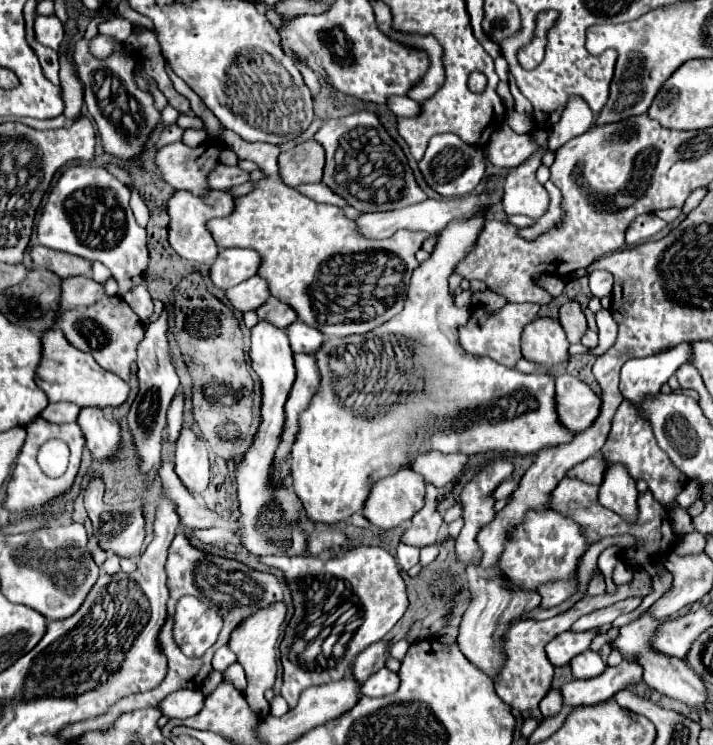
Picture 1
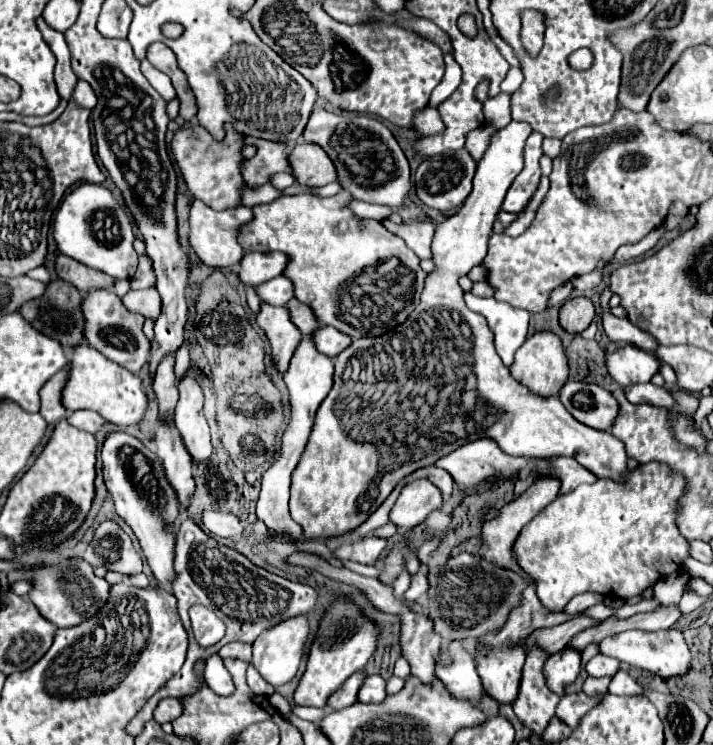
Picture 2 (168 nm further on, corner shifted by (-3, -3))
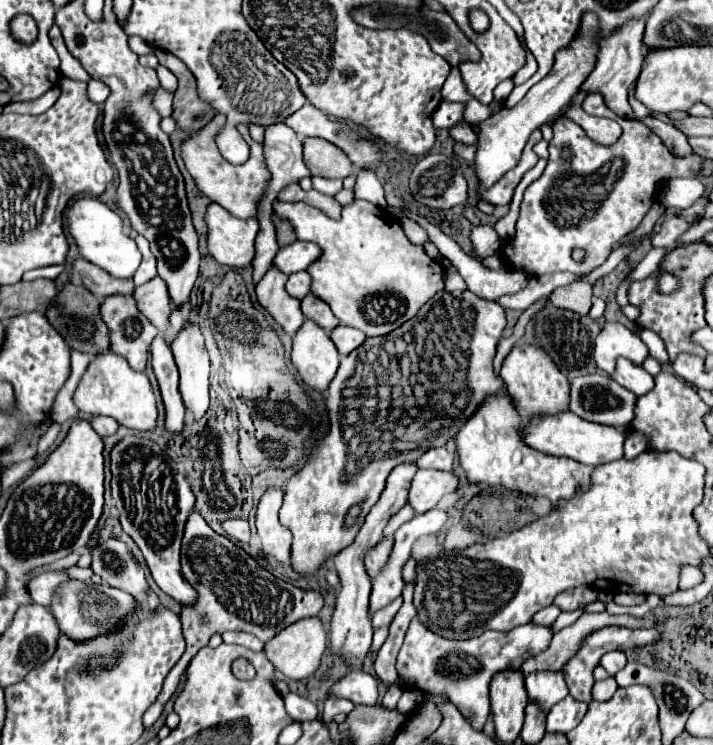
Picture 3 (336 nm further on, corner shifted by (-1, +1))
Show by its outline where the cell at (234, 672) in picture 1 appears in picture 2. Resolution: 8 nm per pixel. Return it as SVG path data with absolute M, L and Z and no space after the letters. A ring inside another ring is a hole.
M250 666L250 670L246 672L246 680L248 680L248 686L254 694L262 694L262 696L270 696L274 692L274 686L270 686L258 672L256 668Z

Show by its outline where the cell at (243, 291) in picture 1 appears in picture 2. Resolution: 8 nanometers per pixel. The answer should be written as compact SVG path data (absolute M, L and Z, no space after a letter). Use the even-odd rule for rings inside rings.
M278 276L256 286L256 294L260 302L270 302L270 306L284 306L294 296L294 286L288 278Z

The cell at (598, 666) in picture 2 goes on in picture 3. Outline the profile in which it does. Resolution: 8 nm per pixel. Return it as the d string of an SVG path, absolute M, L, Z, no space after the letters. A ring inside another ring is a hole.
M608 652L602 656L600 664L606 668L606 672L610 676L614 676L618 670L622 670L626 666L626 654L624 652Z

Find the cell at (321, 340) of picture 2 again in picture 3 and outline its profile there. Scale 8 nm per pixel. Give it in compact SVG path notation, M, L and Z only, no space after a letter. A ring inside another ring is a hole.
M338 326L336 330L332 330L332 340L336 342L336 348L340 350L342 356L346 356L348 352L356 350L356 346L360 346L366 340L366 334L362 334L356 328L346 328L346 326Z

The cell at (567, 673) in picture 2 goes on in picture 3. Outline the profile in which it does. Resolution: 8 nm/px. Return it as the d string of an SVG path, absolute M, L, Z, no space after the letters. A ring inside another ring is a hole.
M534 672L526 678L526 692L530 702L536 702L548 712L556 702L568 696L568 686L562 672Z

